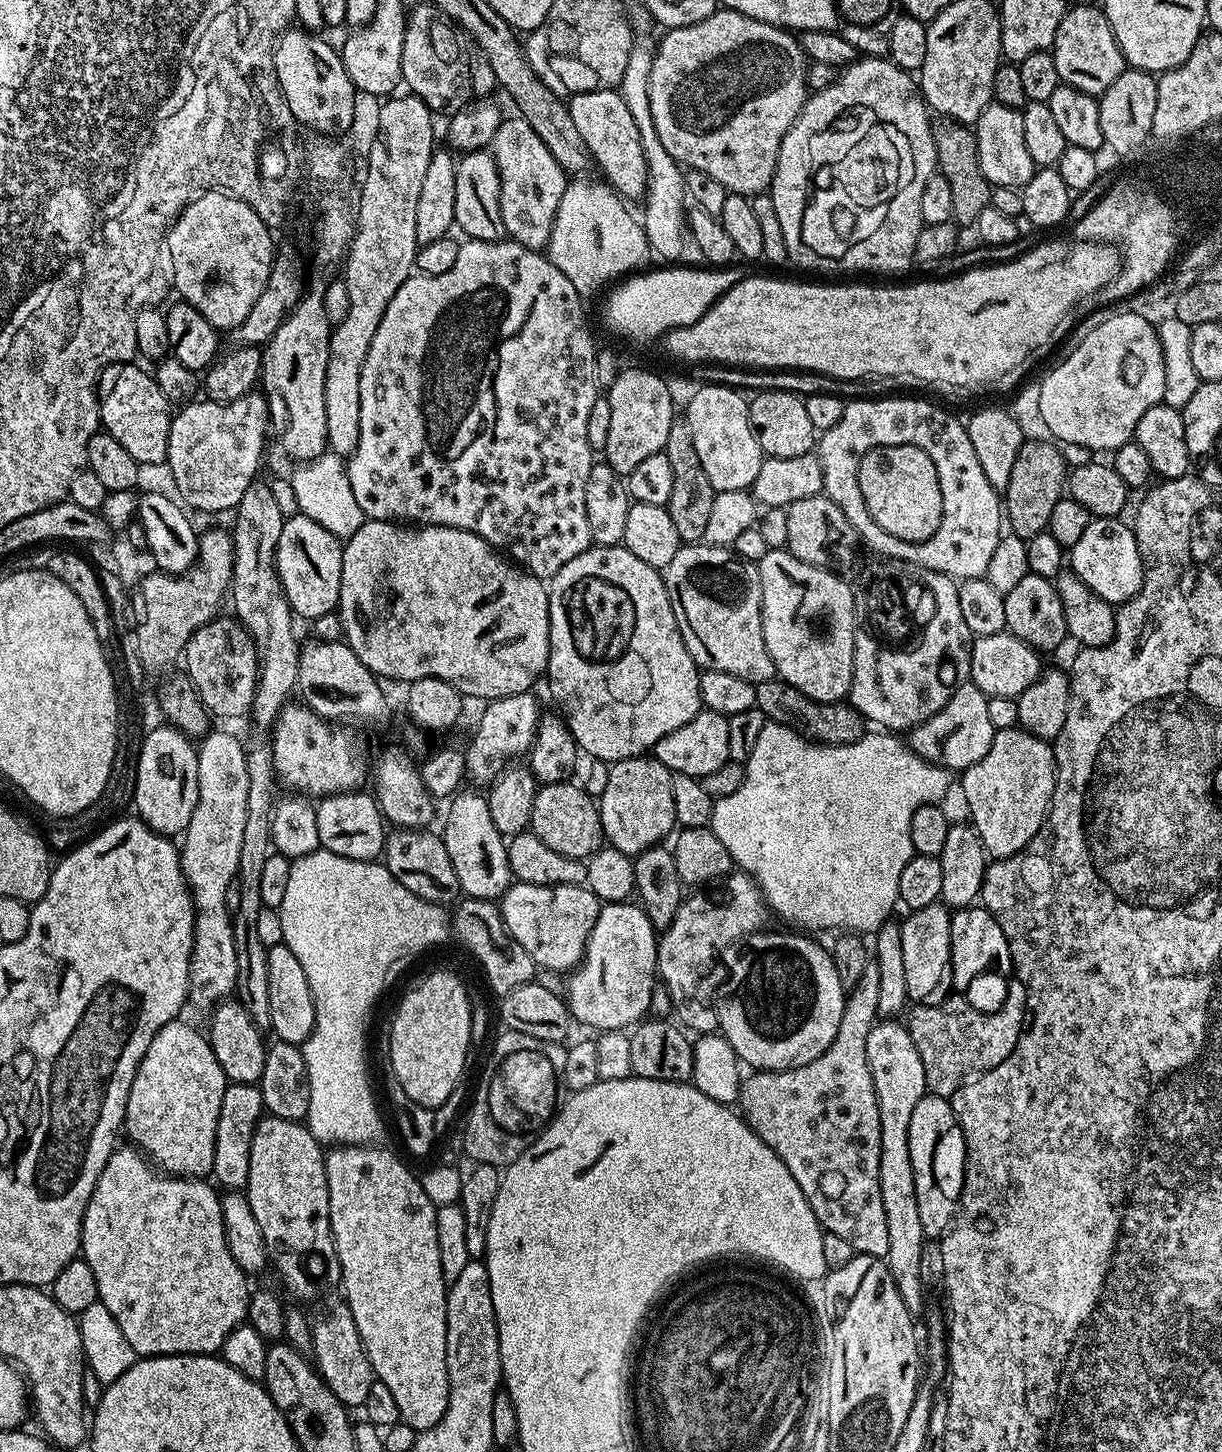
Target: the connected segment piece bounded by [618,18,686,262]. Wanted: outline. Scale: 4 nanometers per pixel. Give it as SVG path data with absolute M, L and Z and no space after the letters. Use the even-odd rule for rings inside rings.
M651 19L644 21L635 29L635 39L630 50L630 62L626 62L626 74L618 86L620 97L626 102L630 114L634 114L634 124L638 126L638 132L642 138L644 153L648 162L648 185L646 194L648 200L648 218L643 219L644 233L648 239L648 247L653 253L661 256L664 262L676 262L679 256L685 255L684 240L686 244L686 189L684 186L684 172L678 163L677 157L668 153L666 145L660 141L656 133L656 120L652 117L652 92L648 89L648 83L652 80L652 63L656 60L656 48L658 52L658 40L652 37L654 24Z

